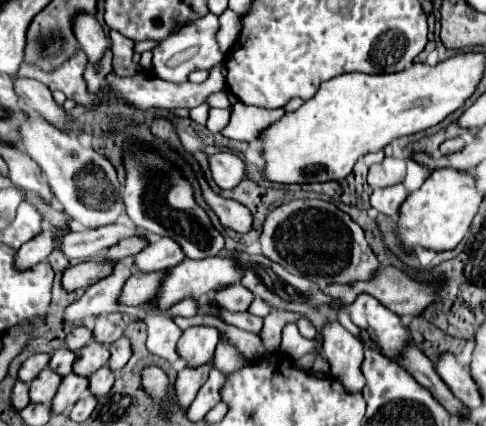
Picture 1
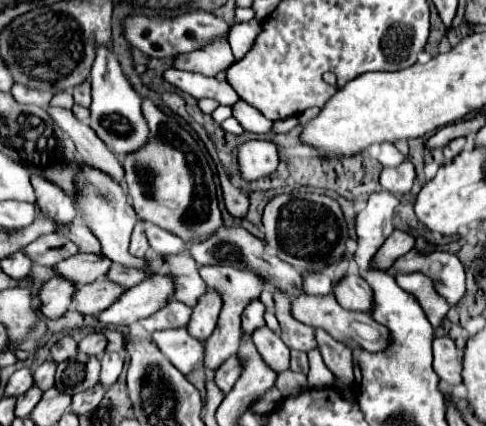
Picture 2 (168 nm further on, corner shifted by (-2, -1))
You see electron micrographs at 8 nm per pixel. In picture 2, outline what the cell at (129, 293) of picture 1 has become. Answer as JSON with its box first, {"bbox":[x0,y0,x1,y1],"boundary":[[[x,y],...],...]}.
{"bbox":[74,277,126,315],"boundary":[[[102,277],[86,287],[80,287],[74,293],[74,303],[76,303],[76,309],[84,315],[98,315],[106,307],[110,307],[110,303],[114,303],[114,299],[118,299],[118,295],[122,295],[122,291],[126,291],[126,289],[118,287],[118,283]]]}

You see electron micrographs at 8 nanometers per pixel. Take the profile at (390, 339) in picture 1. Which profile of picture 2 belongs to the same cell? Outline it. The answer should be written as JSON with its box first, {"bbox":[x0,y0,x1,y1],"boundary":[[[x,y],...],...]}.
{"bbox":[334,275,374,313],"boundary":[[[348,275],[342,279],[334,295],[342,307],[348,311],[360,311],[360,313],[370,313],[370,307],[374,307],[374,293],[370,291],[370,285],[360,277],[360,275]]]}

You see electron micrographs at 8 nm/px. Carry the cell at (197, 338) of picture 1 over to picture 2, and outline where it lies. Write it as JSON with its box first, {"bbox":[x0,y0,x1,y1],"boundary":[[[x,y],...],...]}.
{"bbox":[188,289,222,341],"boundary":[[[208,289],[208,293],[198,301],[198,305],[194,307],[192,319],[188,323],[188,333],[190,337],[198,339],[198,341],[206,341],[212,333],[214,327],[218,323],[218,313],[220,313],[222,301],[220,295],[212,289]]]}

